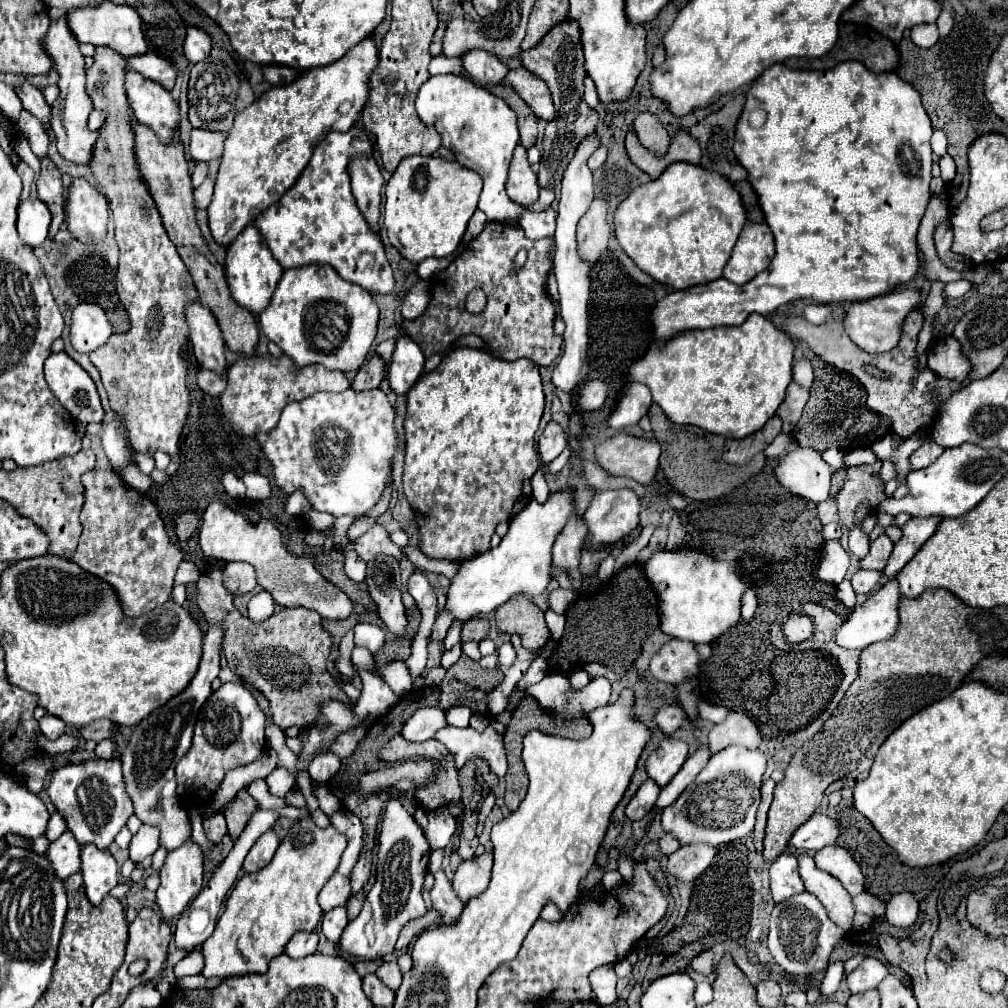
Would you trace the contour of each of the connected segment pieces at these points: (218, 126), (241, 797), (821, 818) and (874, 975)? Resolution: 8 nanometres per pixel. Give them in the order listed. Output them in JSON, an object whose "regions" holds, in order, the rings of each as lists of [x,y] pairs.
{"regions":[[[[213,47],[209,59],[193,65],[191,77],[189,77],[189,123],[195,129],[207,129],[207,131],[219,131],[227,133],[233,125],[233,117],[243,111],[247,105],[255,101],[255,93],[237,67],[235,59],[223,51]]],[[[241,789],[235,799],[225,807],[223,815],[227,819],[227,827],[229,827],[229,833],[231,837],[239,837],[241,831],[245,829],[245,823],[249,819],[249,813],[255,813],[257,807],[255,807],[255,799],[247,793],[247,789]]],[[[815,813],[807,819],[791,837],[791,847],[801,851],[819,851],[827,845],[833,845],[839,835],[839,823],[827,815]]],[[[867,957],[867,959],[861,961],[861,965],[853,973],[849,973],[847,987],[849,987],[851,995],[863,993],[863,991],[869,991],[869,989],[875,989],[877,983],[881,983],[887,973],[889,971],[887,971],[887,965],[885,963],[881,963],[875,957]]]]}

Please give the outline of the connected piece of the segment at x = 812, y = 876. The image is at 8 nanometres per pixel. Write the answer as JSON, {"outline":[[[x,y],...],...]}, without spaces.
{"outline":[[[807,855],[797,857],[799,859],[799,873],[803,877],[805,889],[813,893],[827,909],[827,915],[831,921],[835,921],[841,929],[851,929],[855,907],[851,897],[847,895],[845,887],[829,873],[823,873],[815,867],[815,861]]]}

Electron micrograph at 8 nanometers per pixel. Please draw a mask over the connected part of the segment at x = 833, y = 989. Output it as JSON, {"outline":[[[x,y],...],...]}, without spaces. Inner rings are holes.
{"outline":[[[841,961],[831,963],[829,965],[829,971],[825,973],[825,977],[821,981],[821,987],[819,987],[825,999],[831,999],[837,993],[839,983],[841,983],[841,977],[843,977],[843,963]]]}

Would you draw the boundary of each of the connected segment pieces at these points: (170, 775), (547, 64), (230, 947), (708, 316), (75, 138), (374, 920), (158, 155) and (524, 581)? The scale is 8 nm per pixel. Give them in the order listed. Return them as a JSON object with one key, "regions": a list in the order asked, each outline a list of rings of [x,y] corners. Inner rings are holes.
{"regions":[[[[211,627],[203,641],[203,655],[199,661],[199,669],[195,677],[191,679],[189,687],[169,699],[169,703],[157,707],[157,711],[149,713],[137,729],[133,731],[127,747],[121,751],[119,759],[123,765],[125,775],[125,791],[129,791],[129,797],[133,799],[135,815],[147,823],[161,829],[161,845],[171,851],[183,845],[191,837],[191,823],[187,817],[187,811],[183,807],[181,797],[177,795],[177,783],[175,783],[175,767],[179,759],[189,751],[193,727],[197,721],[197,713],[201,705],[211,695],[211,681],[219,673],[219,651],[221,651],[223,631],[221,627]]],[[[563,21],[557,27],[553,27],[537,47],[523,51],[521,63],[529,71],[539,75],[549,85],[549,91],[553,95],[557,115],[545,127],[543,157],[539,161],[537,183],[539,187],[559,187],[563,171],[575,155],[577,143],[597,127],[597,119],[599,119],[599,115],[583,99],[583,77],[587,73],[583,69],[583,49],[581,49],[577,23]]],[[[311,817],[295,823],[283,837],[273,861],[257,873],[245,873],[227,899],[213,935],[203,943],[203,975],[233,977],[245,973],[265,973],[267,963],[281,955],[297,931],[315,931],[321,919],[317,895],[339,865],[347,847],[345,835],[333,825],[321,829]]],[[[857,61],[839,63],[837,67],[833,67],[829,71],[795,71],[795,69],[787,69],[783,63],[775,63],[773,67],[767,67],[767,71],[763,71],[761,77],[745,93],[745,107],[737,121],[733,153],[737,155],[737,161],[741,163],[741,167],[745,167],[745,171],[749,175],[749,183],[753,185],[759,205],[763,209],[765,221],[771,227],[771,233],[775,235],[775,257],[765,271],[761,271],[755,279],[751,279],[745,285],[733,285],[721,277],[721,279],[715,279],[705,285],[695,285],[685,291],[675,291],[675,293],[665,295],[653,309],[655,339],[669,339],[675,333],[691,331],[691,329],[741,325],[751,313],[769,315],[775,309],[779,309],[785,303],[795,301],[795,299],[811,299],[815,303],[831,303],[831,305],[865,301],[871,297],[885,295],[889,289],[895,289],[897,285],[911,281],[919,269],[917,229],[919,229],[919,221],[927,209],[927,203],[931,199],[931,191],[929,191],[931,163],[933,163],[931,147],[929,147],[931,133],[933,133],[933,127],[931,127],[931,121],[921,103],[919,91],[913,85],[905,83],[895,71],[889,71],[889,75],[873,75],[873,71],[869,71],[867,67],[863,67]]],[[[65,17],[51,21],[49,31],[45,33],[45,51],[49,51],[53,59],[53,67],[59,73],[59,97],[51,105],[51,121],[53,121],[53,133],[57,139],[57,149],[59,155],[65,157],[67,161],[73,161],[77,165],[89,165],[93,159],[93,143],[97,141],[99,129],[91,131],[87,127],[87,119],[93,111],[93,103],[85,91],[85,63],[83,55],[79,51],[77,39],[71,35]]],[[[391,799],[381,819],[379,847],[377,847],[377,879],[365,897],[361,913],[345,927],[341,935],[343,951],[365,957],[367,961],[381,959],[393,951],[401,927],[407,921],[427,913],[421,891],[423,891],[423,879],[427,875],[429,853],[431,853],[429,843],[421,827],[417,825],[415,817],[403,807],[399,799]]],[[[133,121],[131,127],[133,127],[133,135],[135,135],[135,155],[137,155],[141,179],[145,179],[145,187],[149,185],[149,195],[153,195],[153,201],[161,215],[163,227],[169,233],[169,239],[175,243],[181,261],[187,265],[187,269],[195,281],[201,305],[209,307],[211,313],[215,315],[215,319],[223,331],[223,339],[227,341],[227,347],[231,351],[243,353],[243,355],[253,355],[255,347],[257,347],[257,339],[259,339],[257,323],[255,323],[255,317],[245,307],[241,307],[239,303],[233,301],[229,287],[227,287],[225,271],[215,261],[215,257],[209,253],[209,249],[201,237],[201,231],[195,223],[193,187],[191,187],[191,175],[187,171],[187,159],[183,153],[181,139],[171,139],[169,143],[161,143],[161,139],[157,139],[157,135],[153,135],[151,127],[145,127],[139,121]]],[[[569,489],[553,493],[543,505],[531,499],[531,503],[511,519],[507,535],[495,549],[489,549],[459,565],[459,571],[451,579],[451,585],[447,589],[445,609],[437,613],[437,619],[431,627],[429,641],[443,641],[455,621],[463,625],[465,621],[477,617],[479,613],[481,615],[491,613],[513,595],[543,593],[551,579],[549,573],[551,547],[571,513],[573,513],[573,493],[569,493]]]]}

